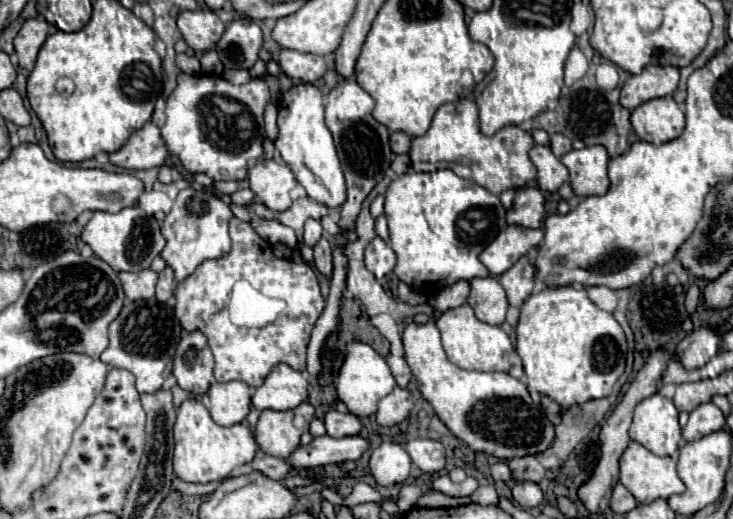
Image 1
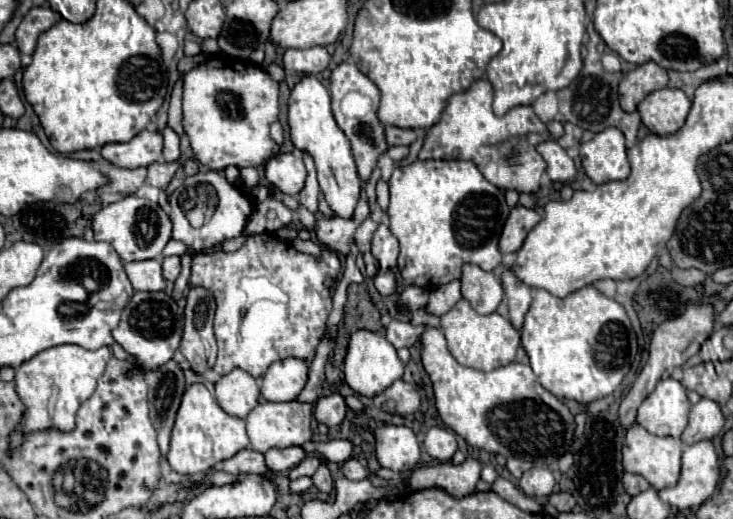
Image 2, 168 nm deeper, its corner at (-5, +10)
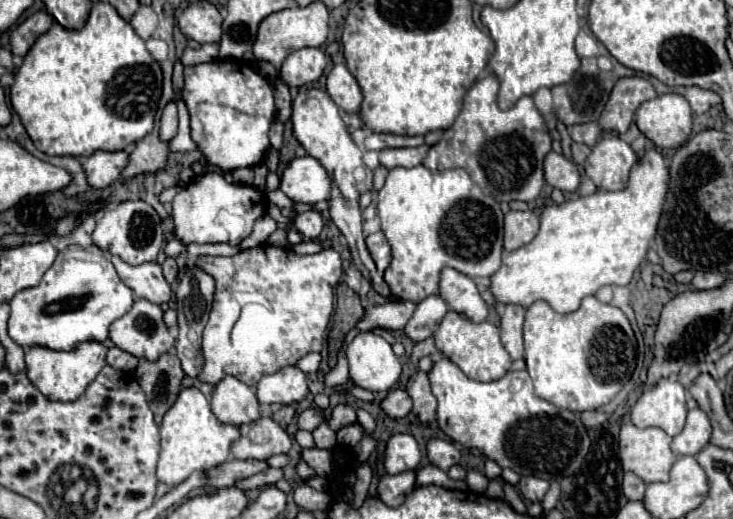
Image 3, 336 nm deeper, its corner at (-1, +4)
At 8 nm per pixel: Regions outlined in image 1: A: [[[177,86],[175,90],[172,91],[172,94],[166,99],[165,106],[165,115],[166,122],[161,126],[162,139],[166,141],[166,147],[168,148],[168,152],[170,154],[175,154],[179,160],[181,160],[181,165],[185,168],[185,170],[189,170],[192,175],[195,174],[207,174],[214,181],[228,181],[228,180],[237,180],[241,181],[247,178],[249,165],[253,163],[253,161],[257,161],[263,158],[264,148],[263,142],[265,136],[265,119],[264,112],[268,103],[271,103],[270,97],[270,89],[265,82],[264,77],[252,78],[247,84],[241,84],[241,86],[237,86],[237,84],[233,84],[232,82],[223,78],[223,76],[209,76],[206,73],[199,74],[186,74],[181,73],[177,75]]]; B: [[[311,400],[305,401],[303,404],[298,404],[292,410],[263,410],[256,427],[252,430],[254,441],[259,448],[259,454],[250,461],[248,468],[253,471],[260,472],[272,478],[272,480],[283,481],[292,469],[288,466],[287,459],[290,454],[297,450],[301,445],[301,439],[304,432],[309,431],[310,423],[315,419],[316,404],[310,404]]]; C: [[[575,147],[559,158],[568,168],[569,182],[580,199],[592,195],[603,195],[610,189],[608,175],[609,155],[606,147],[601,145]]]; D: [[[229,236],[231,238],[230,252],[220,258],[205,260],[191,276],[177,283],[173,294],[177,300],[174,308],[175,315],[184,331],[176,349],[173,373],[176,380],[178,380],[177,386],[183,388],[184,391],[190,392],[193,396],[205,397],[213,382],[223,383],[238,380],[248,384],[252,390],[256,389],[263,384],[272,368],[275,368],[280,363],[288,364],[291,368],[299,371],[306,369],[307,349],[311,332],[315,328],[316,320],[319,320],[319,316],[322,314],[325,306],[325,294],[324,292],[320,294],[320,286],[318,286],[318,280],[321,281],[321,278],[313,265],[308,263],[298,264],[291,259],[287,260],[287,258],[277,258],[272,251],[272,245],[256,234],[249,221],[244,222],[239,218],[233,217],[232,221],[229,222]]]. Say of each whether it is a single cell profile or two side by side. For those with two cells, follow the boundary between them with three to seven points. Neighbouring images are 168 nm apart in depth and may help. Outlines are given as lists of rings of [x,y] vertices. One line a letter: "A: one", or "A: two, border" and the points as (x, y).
A: one
B: two, border (259, 453), (273, 455), (286, 459)
C: one
D: two, border (184, 332), (199, 329), (205, 335), (214, 360), (213, 378), (215, 381)

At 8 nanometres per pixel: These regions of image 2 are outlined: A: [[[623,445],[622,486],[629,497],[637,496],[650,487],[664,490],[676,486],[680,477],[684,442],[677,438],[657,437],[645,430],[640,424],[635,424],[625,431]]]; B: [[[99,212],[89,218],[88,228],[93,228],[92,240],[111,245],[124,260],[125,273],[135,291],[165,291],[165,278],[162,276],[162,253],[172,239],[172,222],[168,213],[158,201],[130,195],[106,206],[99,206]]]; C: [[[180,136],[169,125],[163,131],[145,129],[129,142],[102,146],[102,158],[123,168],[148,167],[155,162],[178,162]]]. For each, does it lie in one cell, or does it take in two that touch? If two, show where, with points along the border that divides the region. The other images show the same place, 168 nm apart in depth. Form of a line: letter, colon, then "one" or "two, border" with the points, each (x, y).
A: two, border (624, 472), (638, 473), (651, 486)
B: two, border (160, 259), (150, 258), (126, 261), (124, 263)
C: two, border (162, 131), (161, 158), (163, 161)

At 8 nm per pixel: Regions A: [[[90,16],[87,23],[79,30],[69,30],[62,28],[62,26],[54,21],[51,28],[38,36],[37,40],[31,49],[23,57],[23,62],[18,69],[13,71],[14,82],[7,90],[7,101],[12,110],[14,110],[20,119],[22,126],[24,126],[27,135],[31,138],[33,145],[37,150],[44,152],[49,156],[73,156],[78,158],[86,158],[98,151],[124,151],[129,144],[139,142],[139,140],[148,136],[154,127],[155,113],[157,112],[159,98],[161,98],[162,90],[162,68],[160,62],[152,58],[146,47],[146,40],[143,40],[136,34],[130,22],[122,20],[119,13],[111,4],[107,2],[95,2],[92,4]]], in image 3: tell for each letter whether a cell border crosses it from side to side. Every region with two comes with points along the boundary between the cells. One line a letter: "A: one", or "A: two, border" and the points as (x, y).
A: one

